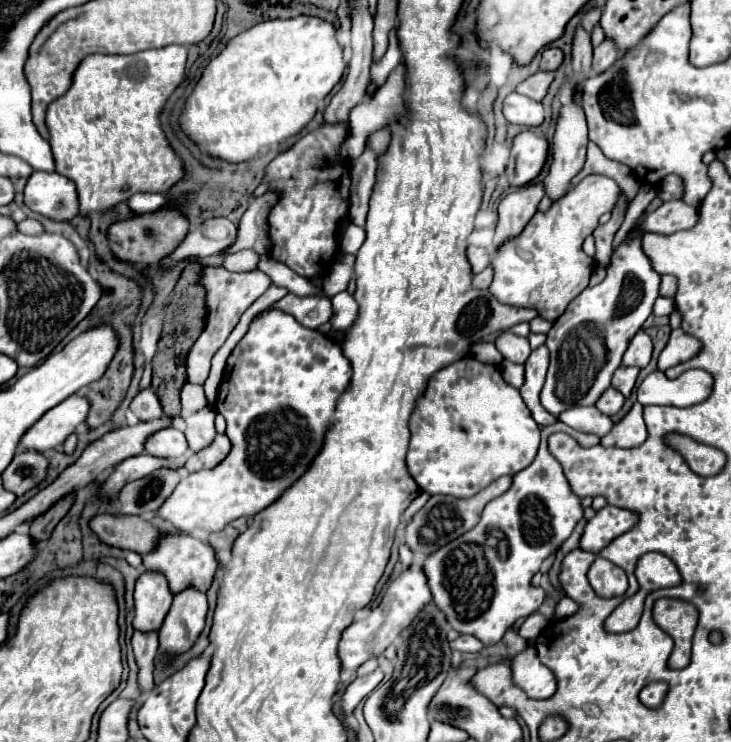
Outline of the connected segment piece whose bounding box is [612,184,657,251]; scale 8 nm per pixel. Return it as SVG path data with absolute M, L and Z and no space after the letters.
M644 184L640 187L637 195L628 205L625 219L620 229L616 232L616 235L614 236L614 241L612 244L613 251L616 249L616 245L620 245L620 243L625 239L627 233L636 224L639 217L647 209L648 205L656 197L656 195L657 190L654 186Z

